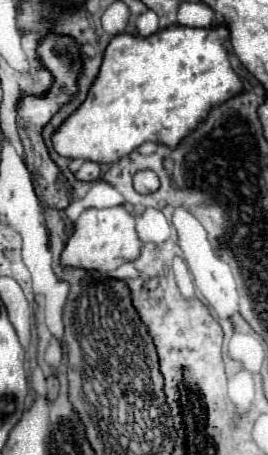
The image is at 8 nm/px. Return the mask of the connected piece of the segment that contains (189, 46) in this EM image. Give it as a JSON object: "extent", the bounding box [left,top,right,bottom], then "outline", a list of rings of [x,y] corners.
{"extent":[52,25,242,163],"outline":[[[180,25],[162,29],[150,37],[116,35],[104,51],[98,79],[94,79],[94,87],[90,87],[86,101],[54,131],[52,143],[56,153],[68,159],[116,163],[150,139],[176,147],[214,105],[220,105],[242,91],[242,81],[230,67],[224,51],[224,37],[228,37],[224,27],[192,29]]]}

